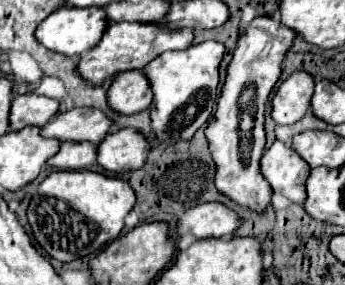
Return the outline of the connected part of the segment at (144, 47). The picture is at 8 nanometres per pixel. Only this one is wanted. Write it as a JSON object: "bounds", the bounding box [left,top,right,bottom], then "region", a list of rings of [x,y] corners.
{"bounds":[76,22,194,86],"region":[[[116,22],[106,28],[102,40],[92,50],[80,56],[76,74],[80,74],[80,78],[92,86],[102,86],[118,72],[142,70],[142,66],[146,66],[166,50],[186,50],[192,44],[192,38],[194,38],[192,30],[160,30],[158,24]]]}

